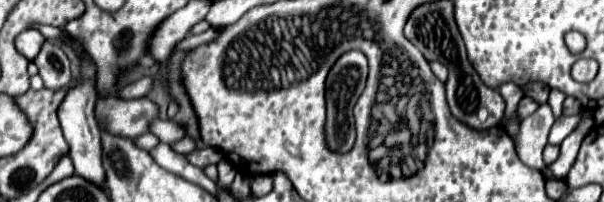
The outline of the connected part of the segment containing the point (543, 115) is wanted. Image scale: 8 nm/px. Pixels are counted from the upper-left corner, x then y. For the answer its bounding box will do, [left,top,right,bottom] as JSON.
[514,105,554,171]

